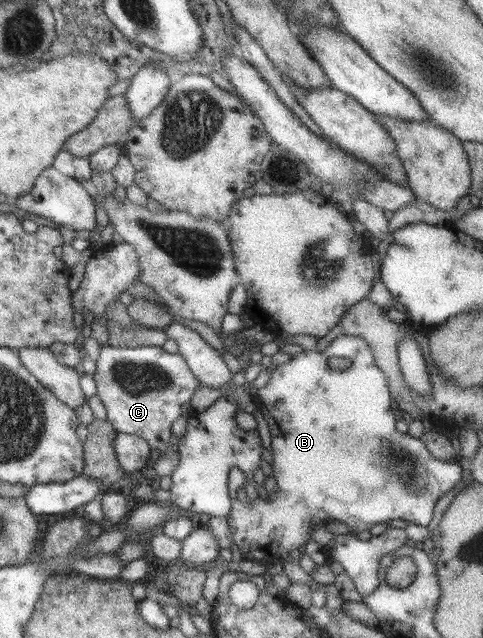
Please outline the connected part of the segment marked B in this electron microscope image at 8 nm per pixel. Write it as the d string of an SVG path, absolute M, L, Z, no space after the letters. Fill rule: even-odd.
M342 335L328 344L328 347L321 353L315 350L302 351L299 355L292 357L290 361L273 367L270 369L270 378L266 385L255 393L254 401L255 408L265 416L268 420L268 425L274 431L274 433L270 433L272 435L272 449L270 451L272 451L272 461L274 461L272 467L274 467L274 477L276 477L276 491L268 493L266 499L262 496L256 498L252 504L240 503L238 498L234 499L234 491L227 491L227 493L230 493L230 508L226 521L232 533L232 542L238 547L242 560L258 561L265 567L268 567L271 563L279 562L292 549L298 549L300 545L310 541L310 531L314 527L325 525L331 519L344 523L348 529L351 529L352 533L358 535L373 533L375 530L387 526L391 519L398 518L402 519L402 521L409 521L409 523L426 527L430 523L430 519L432 519L432 511L438 498L451 491L456 483L461 481L463 472L458 460L454 462L438 460L426 449L424 442L420 438L411 437L406 432L398 432L395 429L387 382L383 377L382 371L375 365L368 344L356 335ZM328 357L344 357L344 359L350 359L352 365L346 371L334 371L334 367L328 369L326 361Z

